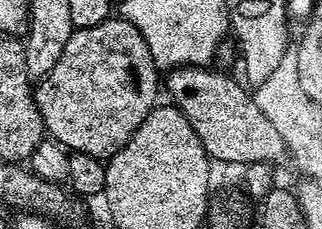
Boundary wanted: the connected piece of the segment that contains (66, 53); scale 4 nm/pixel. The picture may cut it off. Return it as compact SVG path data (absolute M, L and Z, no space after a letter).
M109 18L98 26L75 29L54 70L46 73L34 88L45 133L64 145L69 153L90 154L106 162L111 156L118 154L118 150L122 150L126 142L130 142L134 130L142 126L146 114L157 107L156 75L158 69L150 54L150 46L146 46L146 38L142 38L139 30L128 20Z

